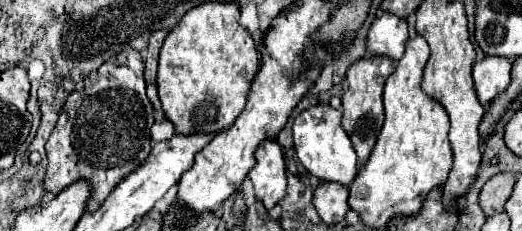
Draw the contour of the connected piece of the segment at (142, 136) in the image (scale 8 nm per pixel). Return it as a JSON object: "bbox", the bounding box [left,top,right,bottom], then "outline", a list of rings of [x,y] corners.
{"bbox":[44,29,170,211],"outline":[[[170,29],[156,31],[148,43],[148,57],[142,61],[136,49],[124,49],[116,57],[110,57],[100,69],[86,77],[82,89],[76,89],[64,103],[60,119],[46,143],[48,151],[48,171],[44,179],[44,187],[50,193],[60,193],[70,183],[78,179],[86,179],[92,183],[92,197],[88,201],[86,211],[96,211],[100,203],[112,193],[114,185],[132,173],[140,163],[146,161],[152,151],[150,127],[154,125],[154,107],[156,121],[164,119],[162,105],[158,99],[156,87],[148,87],[146,83],[156,83],[158,69],[158,53]]]}

